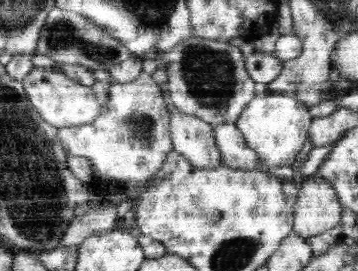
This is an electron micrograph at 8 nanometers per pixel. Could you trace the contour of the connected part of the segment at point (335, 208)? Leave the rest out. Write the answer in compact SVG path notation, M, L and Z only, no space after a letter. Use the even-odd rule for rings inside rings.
M317 173L305 177L293 209L293 232L302 239L320 235L341 223L341 205L334 188Z

